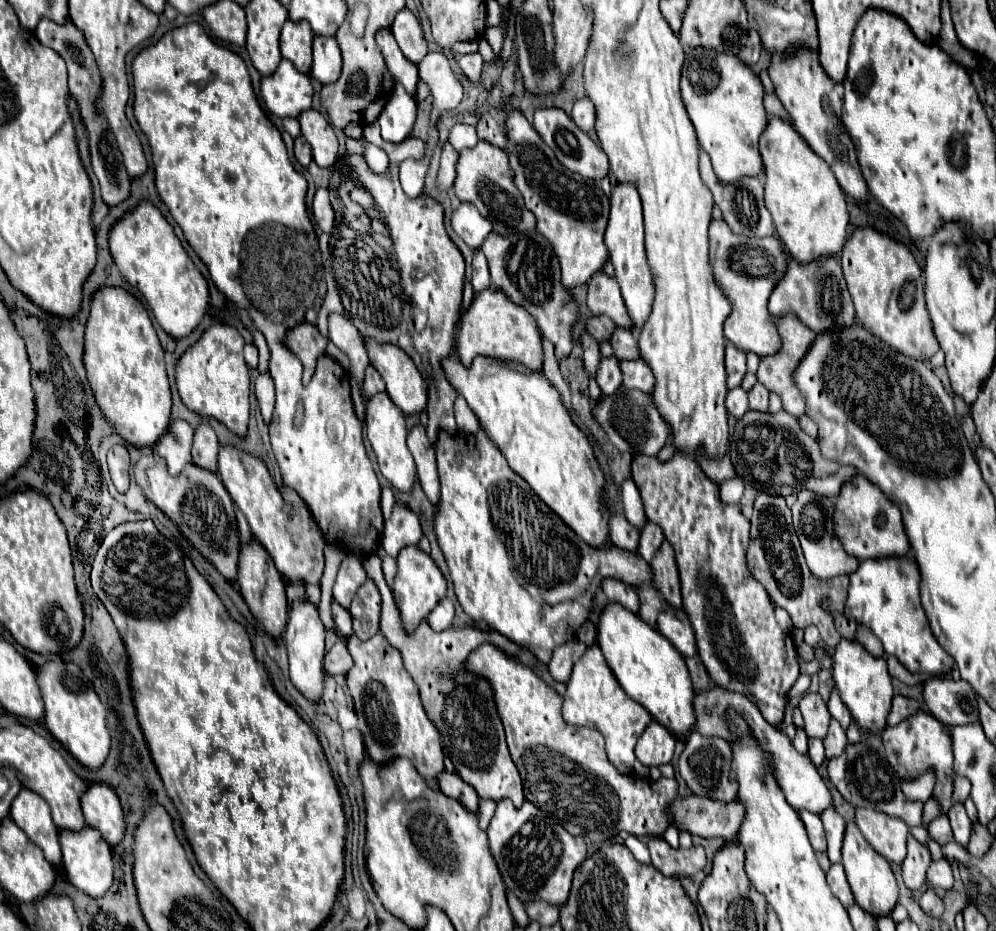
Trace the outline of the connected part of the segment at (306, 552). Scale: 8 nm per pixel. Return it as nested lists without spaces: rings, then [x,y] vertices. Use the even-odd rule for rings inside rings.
[[[230,444],[220,446],[218,474],[234,504],[246,516],[252,534],[258,538],[260,544],[264,544],[264,548],[272,556],[278,572],[284,574],[288,582],[306,580],[316,584],[324,570],[324,540],[307,504],[304,502],[303,510],[296,514],[293,508],[284,504],[266,464],[244,450],[236,450]]]

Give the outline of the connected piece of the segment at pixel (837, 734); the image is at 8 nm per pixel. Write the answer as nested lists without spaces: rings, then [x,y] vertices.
[[[832,720],[830,722],[830,730],[828,730],[828,736],[824,738],[824,748],[826,748],[826,758],[832,758],[832,756],[838,756],[846,750],[848,746],[848,738],[846,738],[846,732],[844,728]]]

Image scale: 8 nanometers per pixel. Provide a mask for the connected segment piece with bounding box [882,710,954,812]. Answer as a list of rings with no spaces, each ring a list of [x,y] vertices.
[[[920,710],[918,714],[910,716],[908,720],[900,722],[894,728],[886,728],[882,732],[882,740],[886,746],[886,754],[894,770],[900,774],[900,778],[916,778],[918,772],[926,772],[926,768],[934,768],[938,774],[938,788],[934,788],[934,798],[942,804],[942,812],[948,812],[948,808],[954,804],[952,802],[952,744],[950,744],[950,734],[944,730],[944,726],[930,716],[930,712]]]

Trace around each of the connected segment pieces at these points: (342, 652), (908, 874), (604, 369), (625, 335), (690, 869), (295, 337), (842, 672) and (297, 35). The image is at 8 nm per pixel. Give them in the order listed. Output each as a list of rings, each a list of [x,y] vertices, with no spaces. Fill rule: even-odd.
[[[338,638],[338,642],[330,648],[330,652],[324,658],[324,670],[330,676],[338,676],[338,674],[346,674],[352,668],[352,656],[346,648],[346,638]]]
[[[910,836],[908,856],[902,862],[902,878],[910,890],[920,890],[926,884],[926,870],[932,864],[930,850]]]
[[[602,358],[600,370],[598,370],[598,384],[604,394],[614,394],[616,388],[622,384],[622,374],[618,368],[618,360],[612,358]]]
[[[616,328],[614,336],[610,336],[610,344],[614,348],[614,354],[618,360],[636,360],[640,358],[638,342],[632,330],[626,328]]]
[[[652,838],[648,842],[652,854],[652,866],[664,876],[694,876],[706,866],[706,850],[702,846],[692,846],[690,850],[672,848],[664,838]]]
[[[302,322],[290,328],[290,332],[286,332],[284,344],[286,348],[290,348],[290,352],[294,352],[302,360],[304,378],[312,378],[314,368],[316,368],[316,358],[324,354],[328,338],[322,336],[316,326]]]
[[[840,640],[834,652],[834,684],[840,692],[842,702],[848,706],[852,718],[860,726],[860,730],[868,730],[880,734],[886,728],[886,716],[892,704],[892,680],[888,674],[888,664],[884,658],[876,658],[864,650],[858,642]]]
[[[288,20],[282,28],[280,36],[280,52],[286,60],[290,60],[302,74],[310,72],[312,64],[312,40],[314,32],[306,20],[292,22]]]

